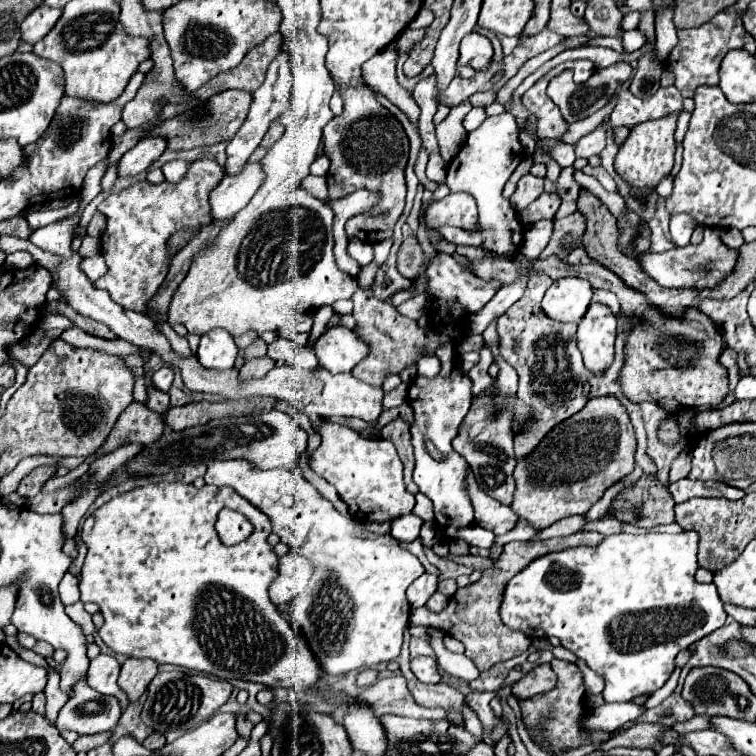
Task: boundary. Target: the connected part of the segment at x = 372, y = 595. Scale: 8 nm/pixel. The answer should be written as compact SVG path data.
M225 460L209 464L205 482L235 488L239 496L255 504L255 508L271 520L273 532L281 538L281 542L289 544L293 552L307 558L313 566L315 572L307 584L307 590L293 598L289 606L289 620L293 630L307 642L327 676L339 676L359 668L369 668L373 664L391 662L399 656L403 632L411 616L405 590L415 578L421 576L421 562L411 552L407 552L393 536L367 532L363 526L355 524L351 516L341 516L311 482L295 476L291 470L253 470L245 460Z

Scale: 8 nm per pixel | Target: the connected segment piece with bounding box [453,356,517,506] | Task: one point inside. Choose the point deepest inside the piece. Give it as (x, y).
(485, 440)

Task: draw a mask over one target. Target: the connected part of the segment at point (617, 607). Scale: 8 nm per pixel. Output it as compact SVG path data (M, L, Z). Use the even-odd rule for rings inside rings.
M649 532L649 534L643 534L643 536L613 534L613 536L607 536L597 546L579 546L579 548L567 548L567 550L561 550L561 552L545 554L545 556L533 560L525 570L521 570L517 576L511 578L511 582L505 588L505 598L503 598L503 604L501 604L501 618L503 618L503 622L509 628L521 630L529 638L557 636L563 648L571 650L577 658L585 660L585 664L591 670L595 670L599 676L605 678L605 684L609 686L609 692L603 692L605 702L631 702L637 696L651 696L673 674L673 670L675 670L675 656L681 650L689 648L695 640L701 640L703 636L707 636L713 630L721 628L725 624L725 618L727 618L727 612L723 610L723 604L719 600L715 584L699 584L695 580L695 572L699 570L699 564L697 564L697 542L699 542L697 532L681 532L681 534L655 534L655 532Z

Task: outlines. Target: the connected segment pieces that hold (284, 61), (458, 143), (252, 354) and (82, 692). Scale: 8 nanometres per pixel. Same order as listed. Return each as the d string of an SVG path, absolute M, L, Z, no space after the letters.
M281 48L281 54L271 62L271 66L267 70L265 82L261 84L261 88L257 88L253 92L253 102L251 102L251 108L249 108L249 114L247 114L243 126L239 128L235 138L227 144L227 164L225 164L227 174L237 174L241 170L241 166L249 160L253 150L261 144L261 138L265 136L269 124L289 108L291 84L293 84L293 78L291 78L291 70L289 70L289 56L287 56L287 50Z
M459 104L459 106L451 108L447 118L435 127L439 150L441 150L441 156L445 162L449 162L465 142L467 132L461 126L461 122L467 116L467 112L469 112L469 106Z
M257 338L249 348L245 348L245 350L243 350L243 360L261 358L261 356L265 356L265 352L267 352L267 344L265 344L261 338Z
M83 676L73 686L73 698L69 698L67 704L59 710L55 728L59 732L73 730L79 736L99 734L113 730L119 722L119 716L121 708L117 698L93 690L87 684L87 678Z

